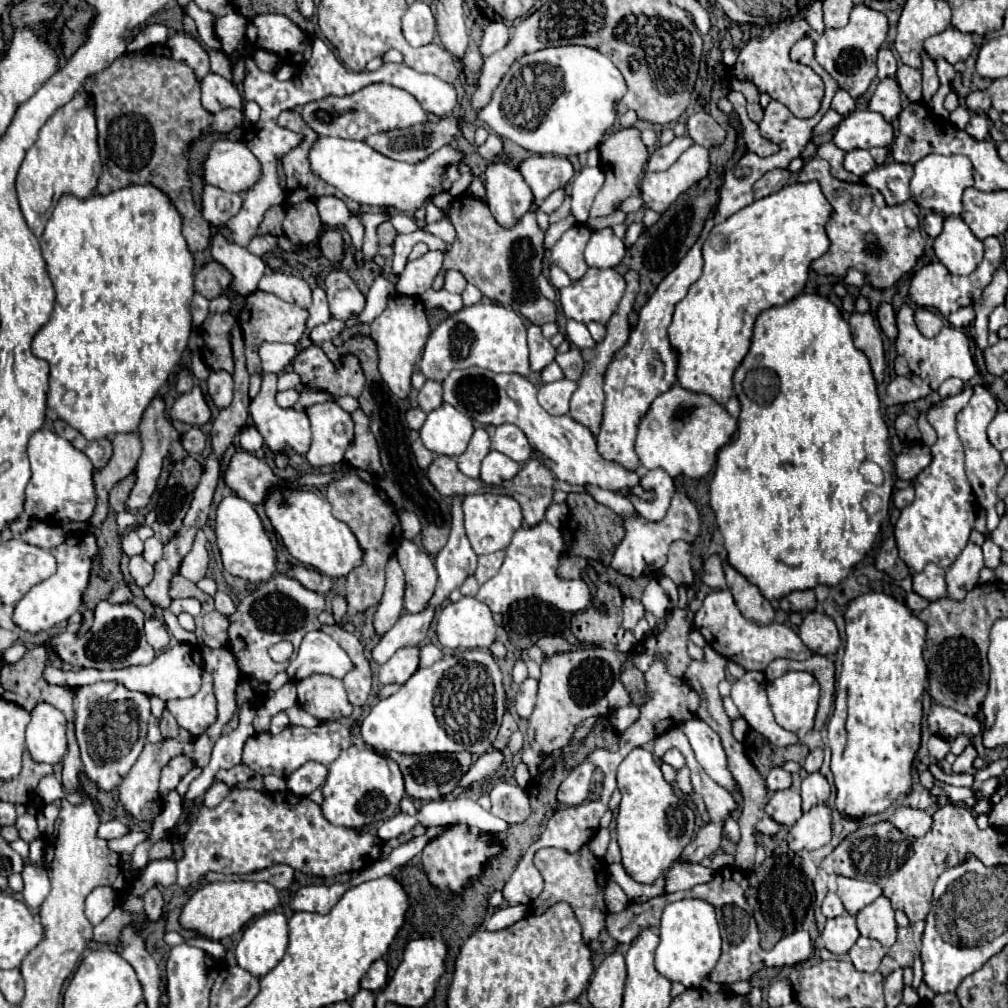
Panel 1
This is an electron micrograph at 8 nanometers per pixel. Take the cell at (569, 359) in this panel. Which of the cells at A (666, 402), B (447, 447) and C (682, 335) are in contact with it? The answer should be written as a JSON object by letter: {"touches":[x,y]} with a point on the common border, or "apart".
{"A":"apart","B":"apart","C":"apart"}

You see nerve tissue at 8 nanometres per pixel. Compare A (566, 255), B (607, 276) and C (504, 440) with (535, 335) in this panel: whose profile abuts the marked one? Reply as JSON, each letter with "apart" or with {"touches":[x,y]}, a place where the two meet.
{"A":"apart","B":"apart","C":"apart"}

